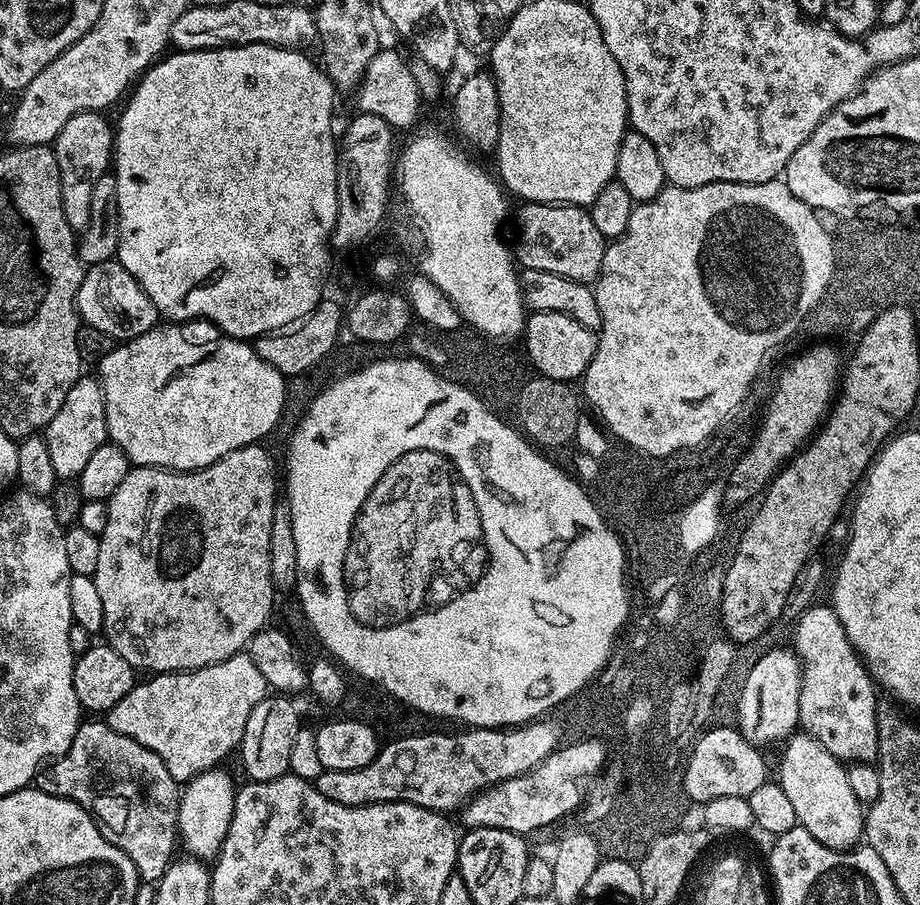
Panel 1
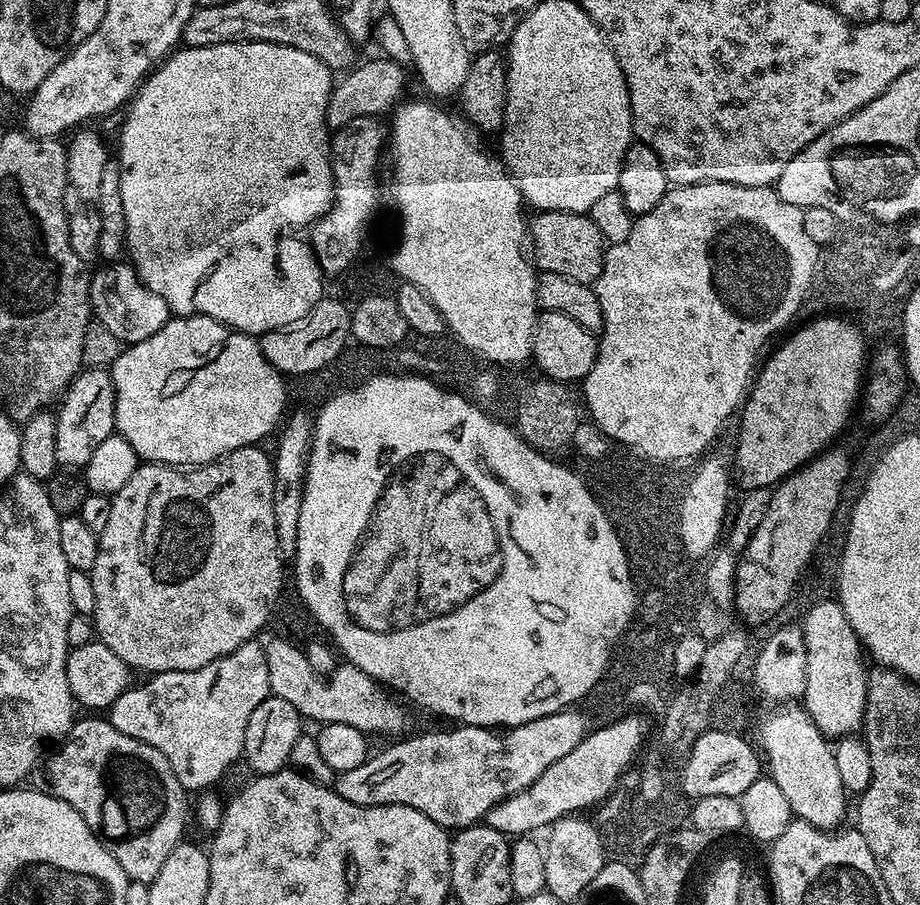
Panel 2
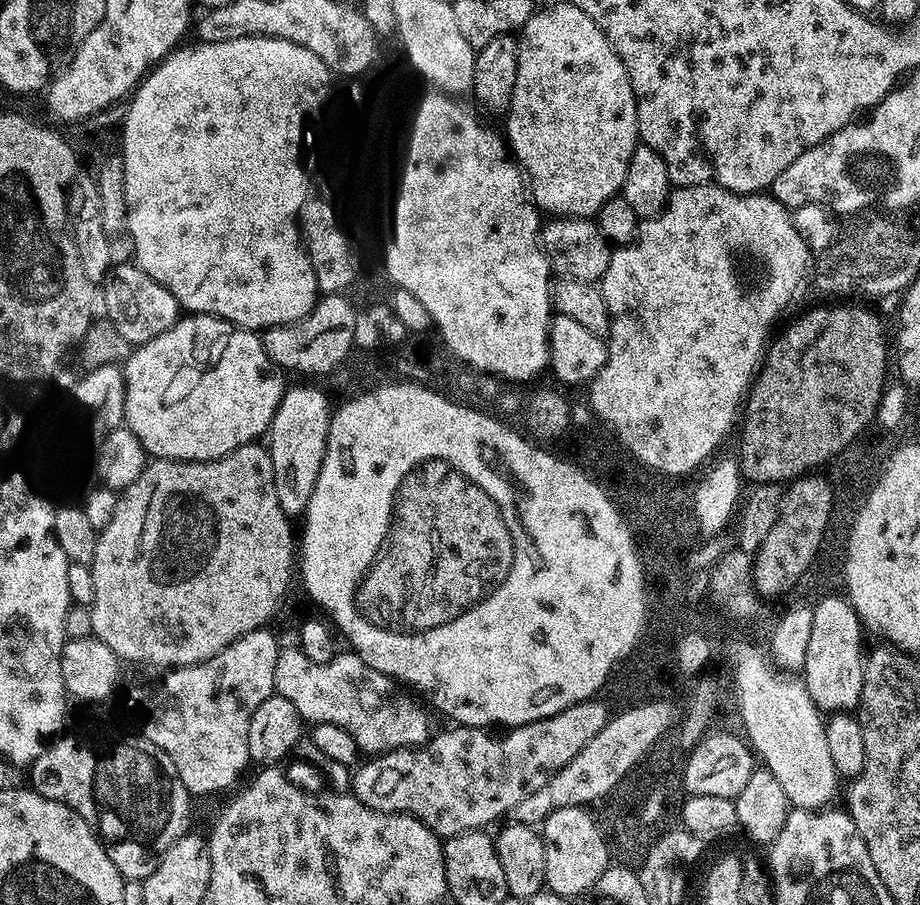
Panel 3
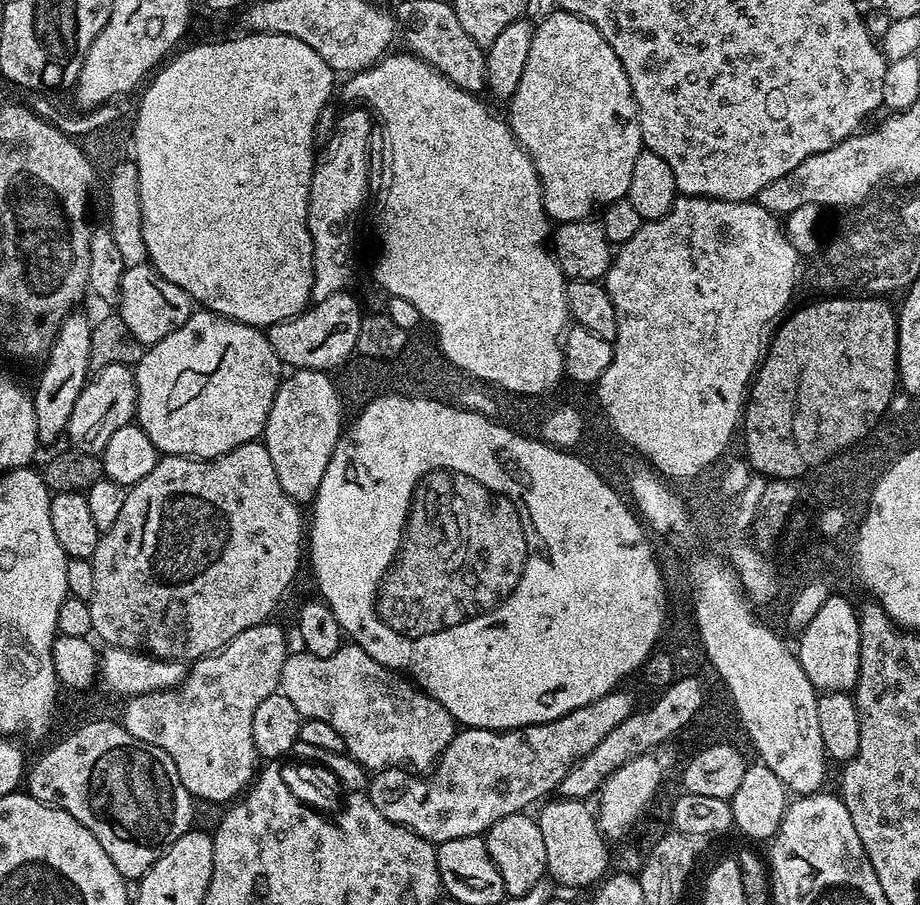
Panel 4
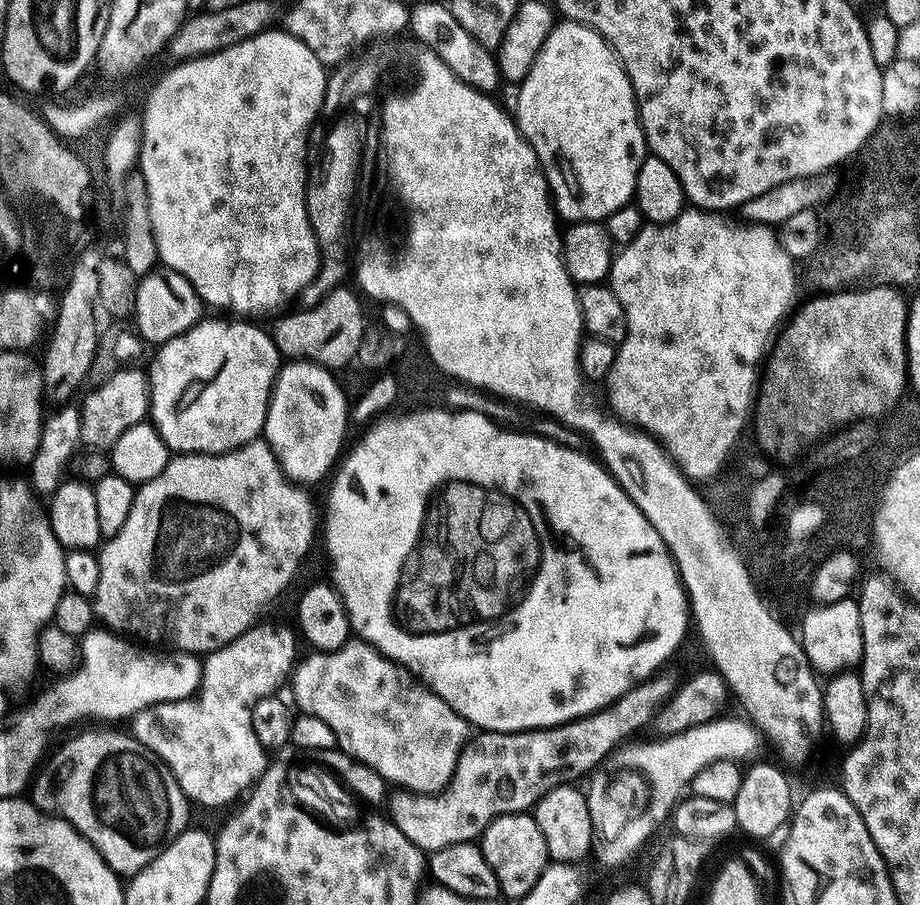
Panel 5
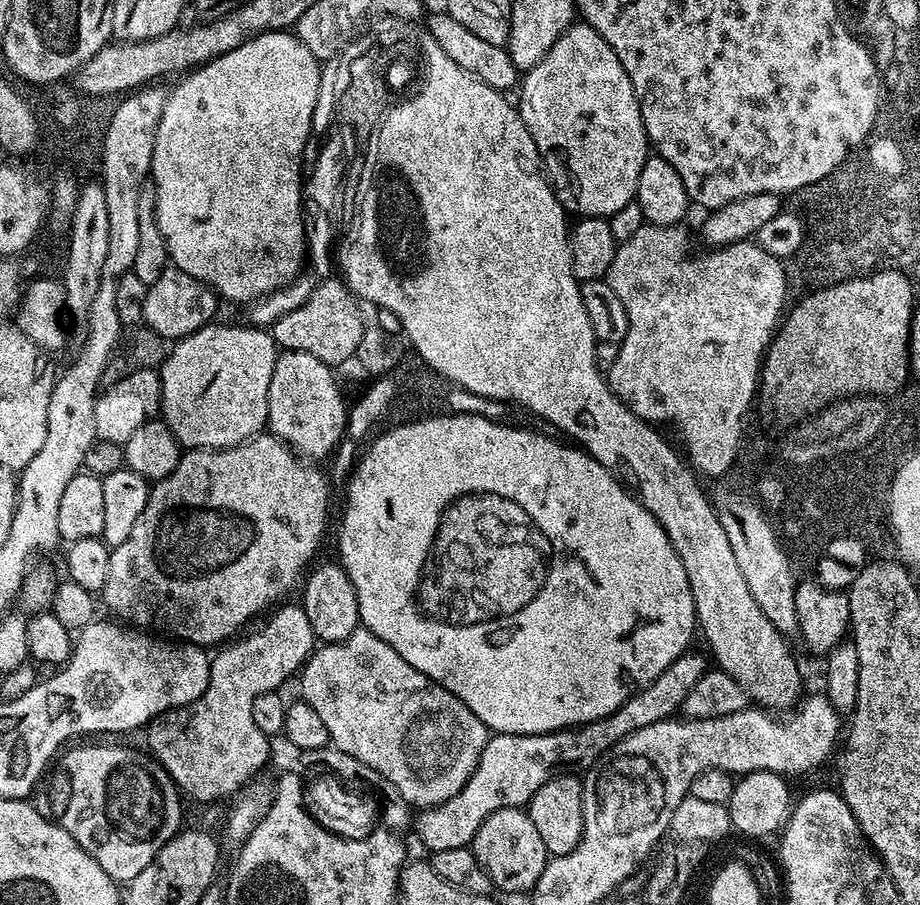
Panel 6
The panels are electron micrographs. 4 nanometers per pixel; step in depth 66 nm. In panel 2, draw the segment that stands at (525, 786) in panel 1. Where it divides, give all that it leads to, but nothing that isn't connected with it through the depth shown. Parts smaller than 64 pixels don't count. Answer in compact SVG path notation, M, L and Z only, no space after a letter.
M640 714L624 716L616 723L596 727L589 731L582 742L578 742L578 746L574 746L574 750L570 750L570 754L566 754L566 758L558 758L558 762L554 762L554 766L550 766L550 770L546 770L538 782L526 786L526 790L506 798L501 804L494 805L488 812L486 823L503 836L524 838L536 834L532 832L539 828L547 829L564 816L583 813L583 808L607 800L621 776L643 749L650 728Z

